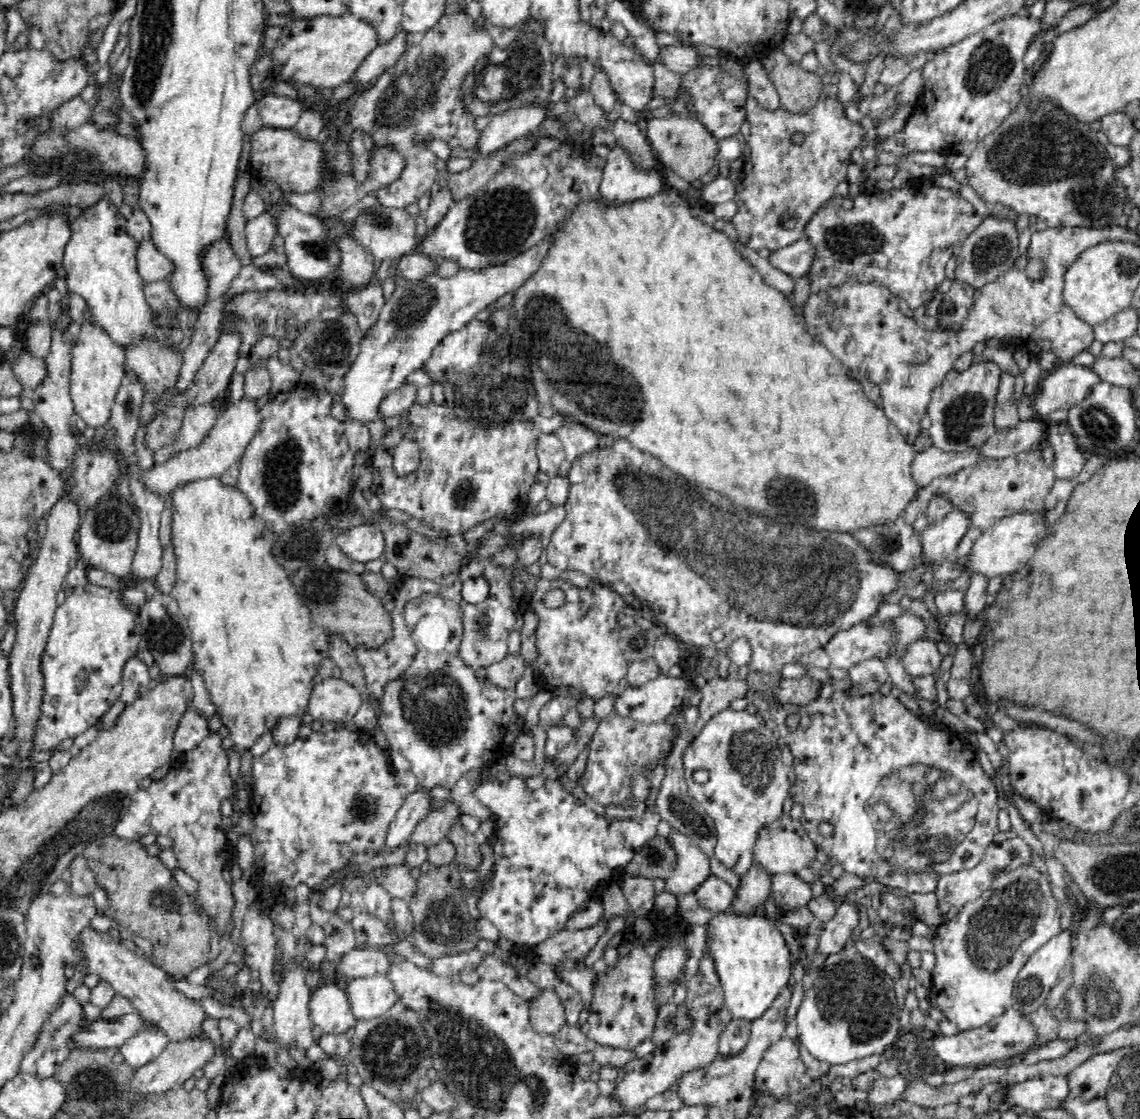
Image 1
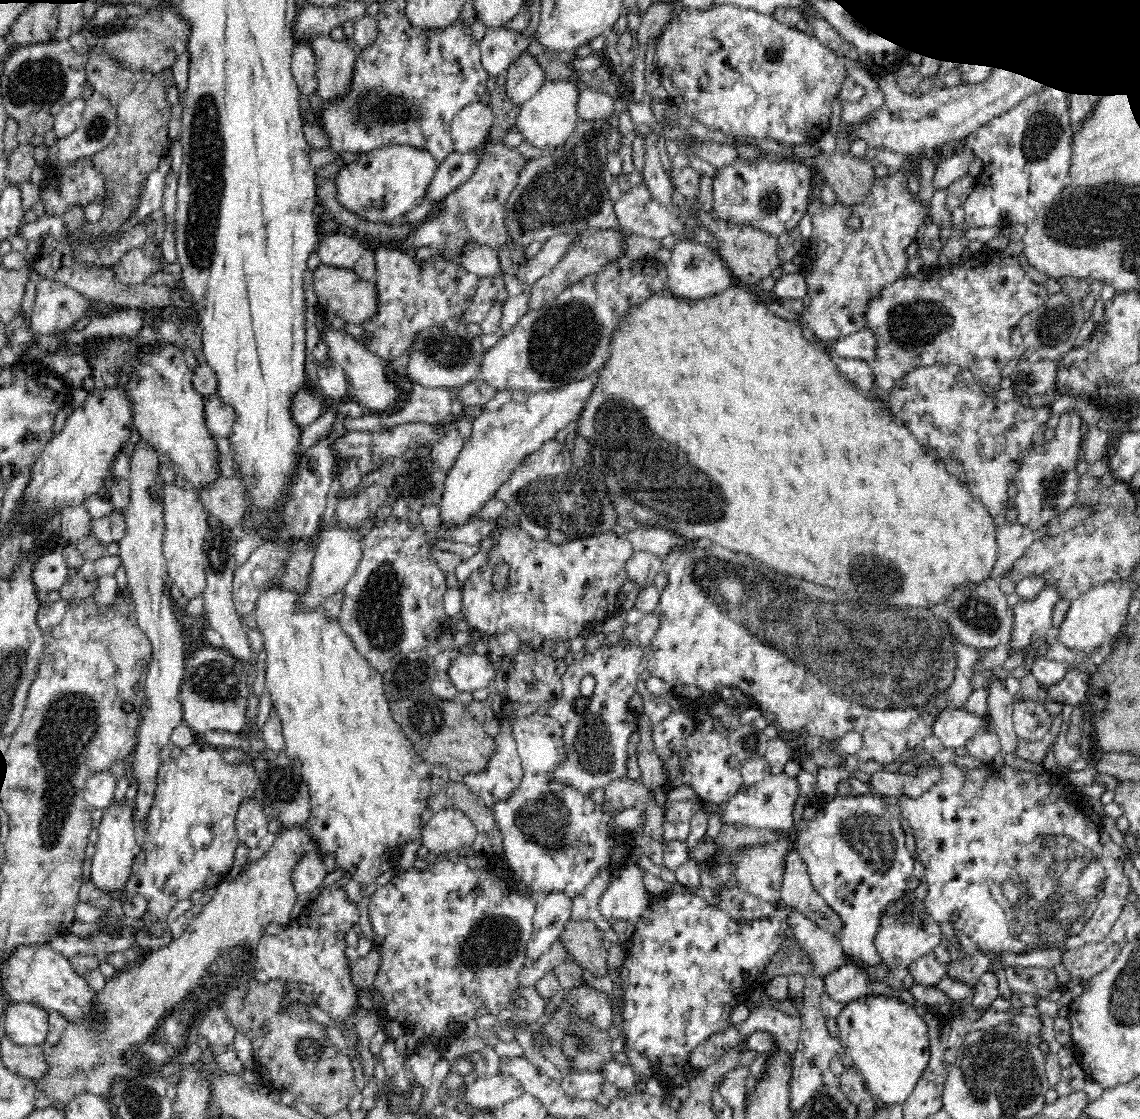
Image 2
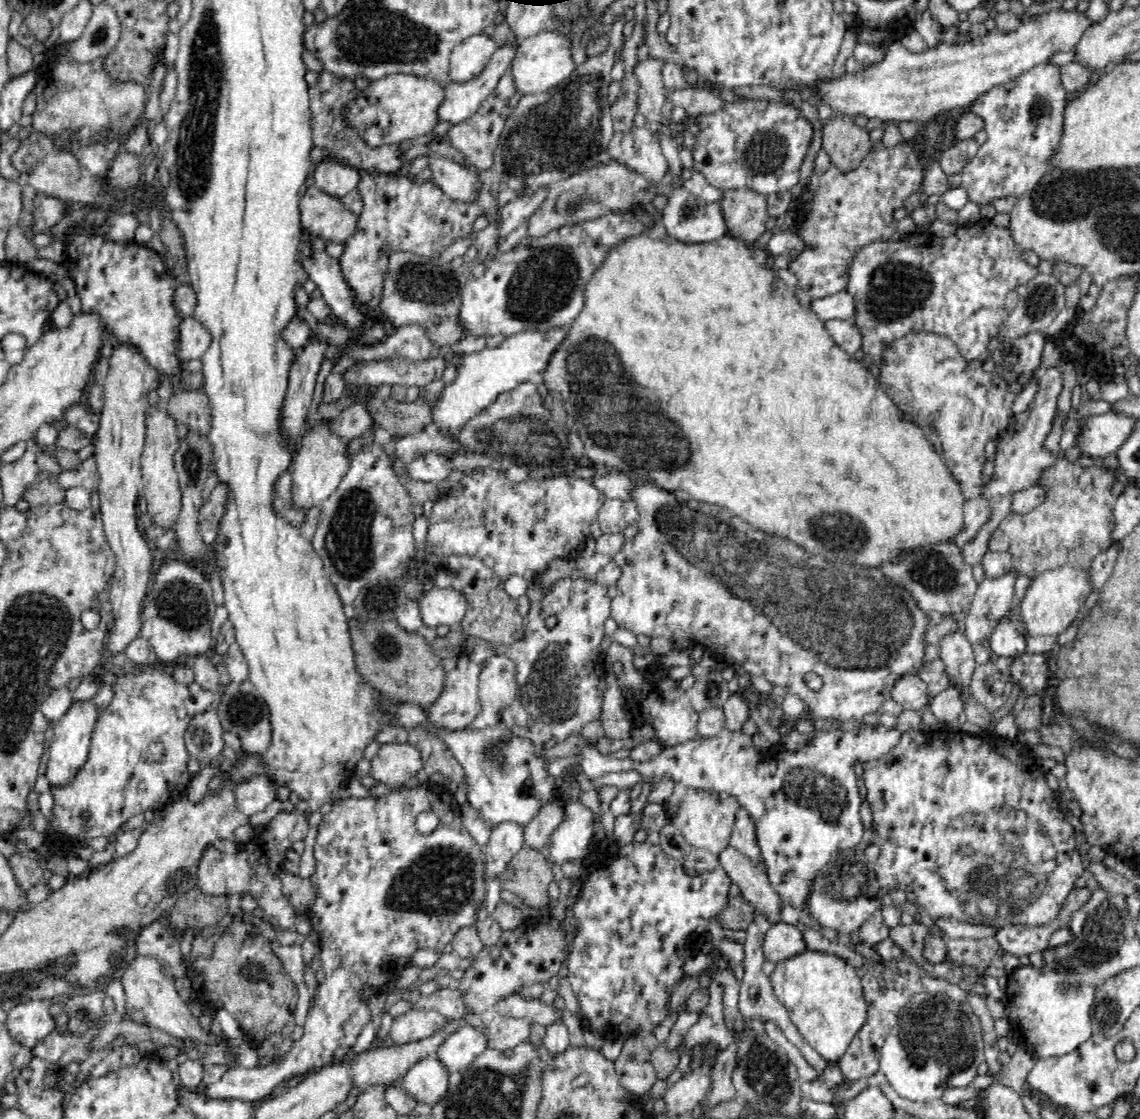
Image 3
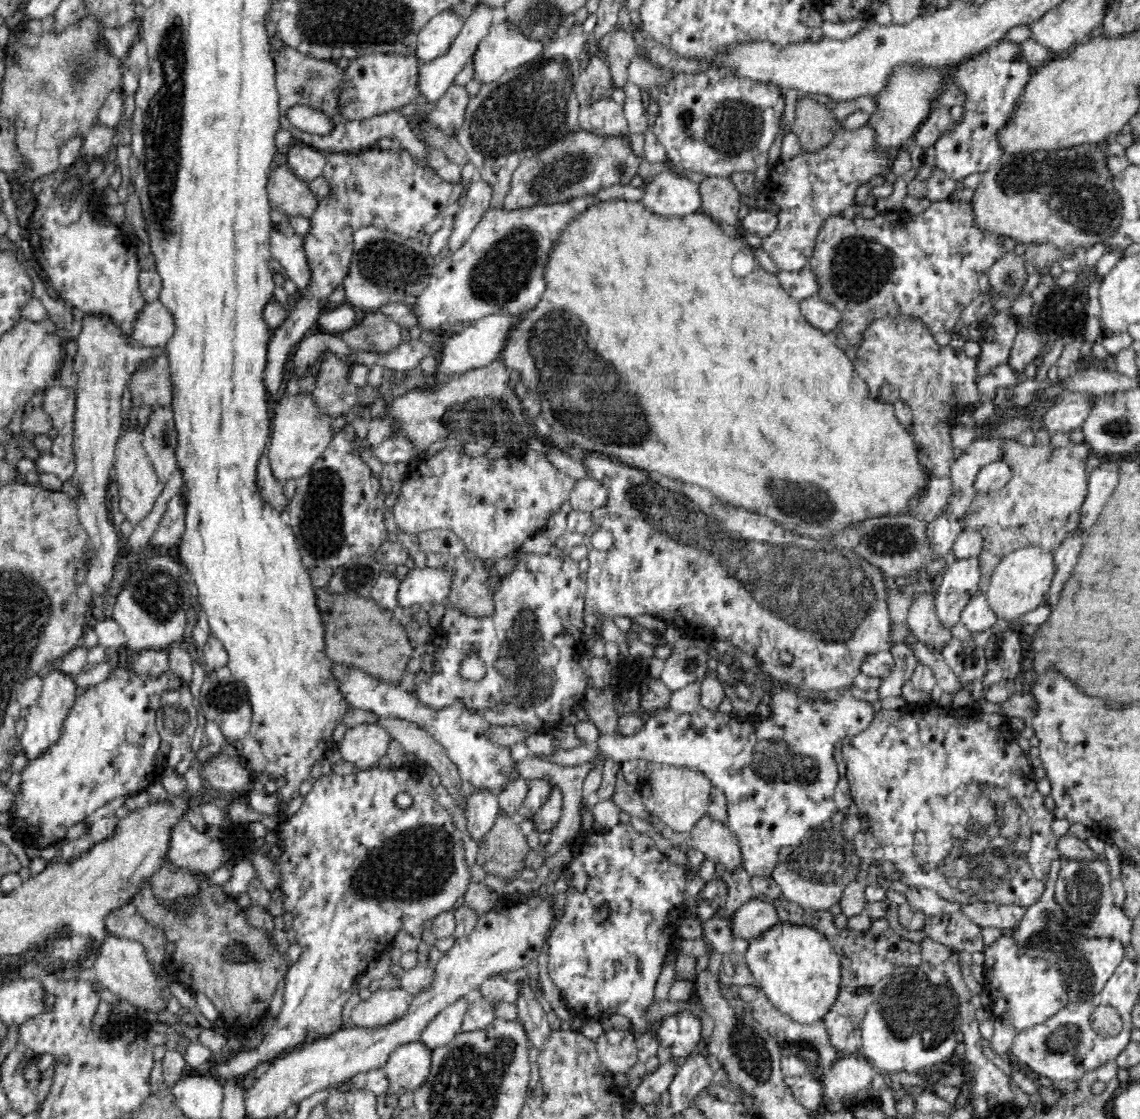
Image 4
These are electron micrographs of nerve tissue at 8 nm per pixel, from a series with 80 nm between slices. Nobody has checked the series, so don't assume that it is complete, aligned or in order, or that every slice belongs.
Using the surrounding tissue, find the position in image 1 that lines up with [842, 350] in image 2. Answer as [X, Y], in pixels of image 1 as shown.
[769, 261]

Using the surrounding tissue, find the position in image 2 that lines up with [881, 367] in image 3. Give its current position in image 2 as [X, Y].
[898, 405]

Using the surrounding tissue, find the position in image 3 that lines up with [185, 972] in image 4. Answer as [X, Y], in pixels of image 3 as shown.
[206, 990]

